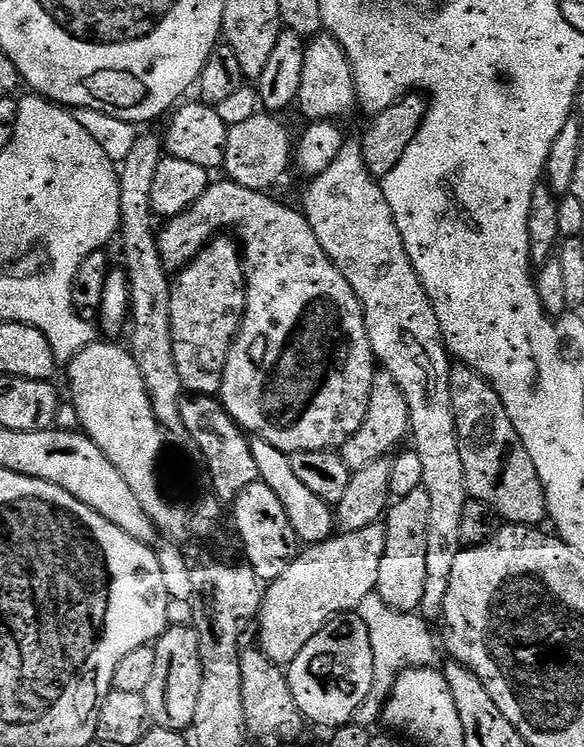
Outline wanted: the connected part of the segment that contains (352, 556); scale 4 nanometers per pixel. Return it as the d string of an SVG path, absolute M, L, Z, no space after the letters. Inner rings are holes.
M380 522L362 530L341 531L329 536L323 544L305 547L292 564L264 588L258 629L265 655L278 665L290 665L302 654L302 646L306 646L326 622L344 612L356 612L362 598L376 591L382 550L386 550L386 534Z

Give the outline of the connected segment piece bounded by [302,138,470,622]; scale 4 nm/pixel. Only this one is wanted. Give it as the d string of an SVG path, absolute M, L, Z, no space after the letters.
M345 139L338 158L334 162L330 162L330 166L326 170L322 170L322 174L311 177L307 181L307 184L308 189L304 192L304 205L302 205L304 217L310 222L314 234L322 246L322 250L326 250L326 254L330 258L330 262L334 262L334 266L338 266L338 270L346 278L346 282L350 282L350 286L354 290L358 302L364 307L366 334L370 338L372 355L377 365L383 371L389 372L392 375L394 382L398 382L402 394L408 399L410 422L412 423L410 429L411 447L418 454L418 458L422 458L422 478L424 479L422 487L430 494L430 526L426 530L426 591L422 594L422 602L420 603L418 612L425 620L436 622L444 614L446 590L450 590L450 573L454 570L454 558L458 558L458 554L462 551L462 545L458 538L458 529L462 527L462 506L466 506L466 502L470 499L468 487L466 486L466 474L462 470L462 454L458 450L456 419L454 418L454 406L452 405L452 395L450 394L450 357L448 355L448 349L444 346L444 335L438 326L438 318L434 314L434 306L430 302L430 298L426 294L426 290L422 286L422 282L410 262L410 254L406 254L406 246L402 246L402 234L398 234L398 226L394 222L394 214L390 210L390 202L386 202L386 194L384 193L381 181L377 177L371 176L366 170L366 162L362 158L362 146L360 145L359 139Z

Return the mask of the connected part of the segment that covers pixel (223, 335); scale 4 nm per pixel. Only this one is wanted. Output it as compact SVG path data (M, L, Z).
M221 234L199 252L189 264L175 273L171 281L170 334L174 342L174 362L182 377L185 393L216 396L222 386L226 358L240 329L248 301L248 277L244 271L242 249L231 235Z

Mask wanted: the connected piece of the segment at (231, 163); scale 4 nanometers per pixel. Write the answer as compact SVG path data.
M261 114L229 127L223 167L227 179L263 192L271 189L275 180L282 179L288 168L290 172L294 160L294 136L280 120L283 119L276 114Z

